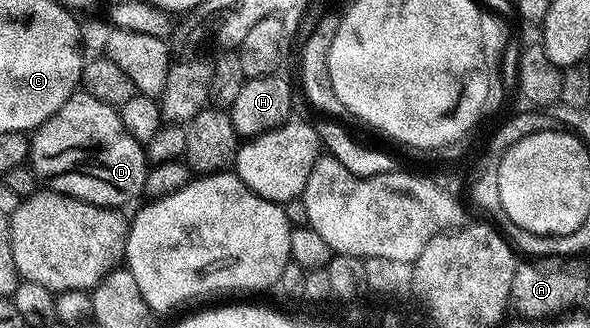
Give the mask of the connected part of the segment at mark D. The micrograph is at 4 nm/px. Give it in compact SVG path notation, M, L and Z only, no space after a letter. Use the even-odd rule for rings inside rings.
M85 92L74 93L50 119L33 131L28 165L45 189L111 208L125 207L125 202L142 194L148 169L144 146L125 130L119 111Z

